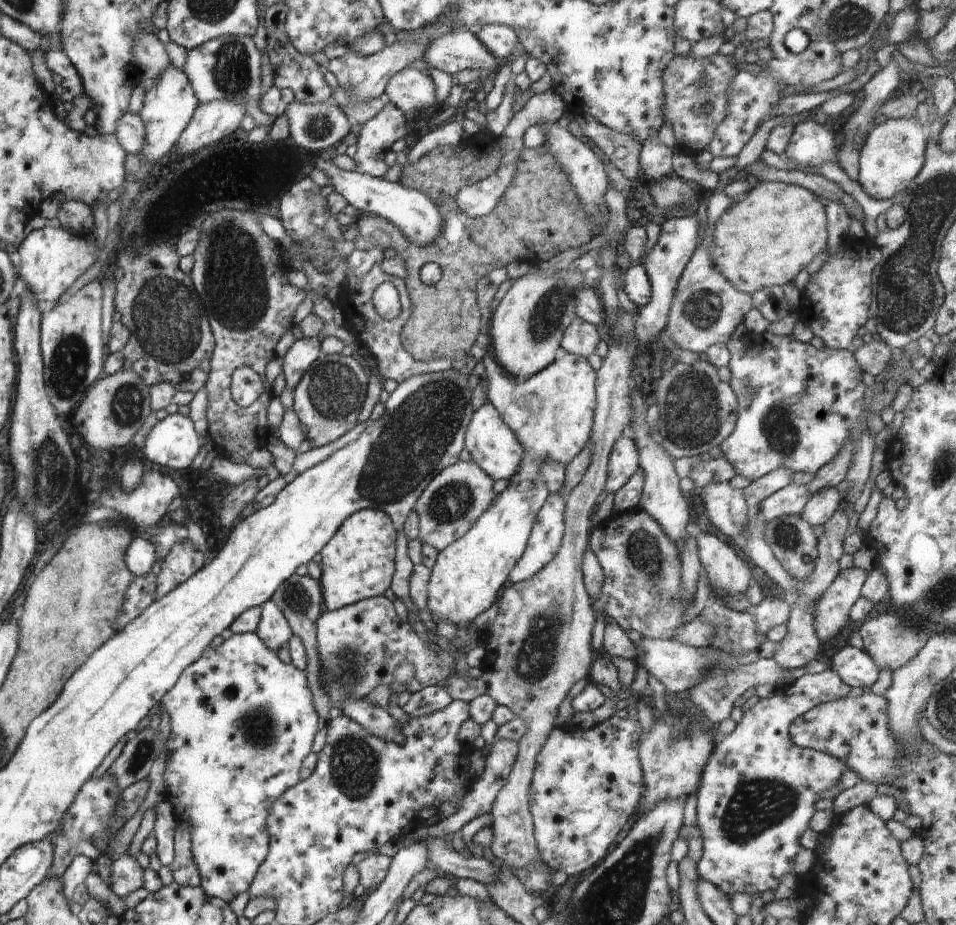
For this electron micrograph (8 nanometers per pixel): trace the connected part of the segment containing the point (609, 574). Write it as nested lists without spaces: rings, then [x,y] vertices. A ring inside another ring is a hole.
[[[639,507],[624,513],[614,512],[592,529],[589,549],[599,561],[605,578],[600,596],[596,600],[591,600],[594,611],[610,616],[624,632],[635,630],[642,638],[674,641],[676,630],[680,630],[686,624],[682,620],[682,615],[692,602],[686,602],[686,598],[680,596],[684,584],[681,576],[681,549],[672,542],[672,538],[664,534],[660,524]]]

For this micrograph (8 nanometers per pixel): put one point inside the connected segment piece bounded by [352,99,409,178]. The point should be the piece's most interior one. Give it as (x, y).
(375, 138)

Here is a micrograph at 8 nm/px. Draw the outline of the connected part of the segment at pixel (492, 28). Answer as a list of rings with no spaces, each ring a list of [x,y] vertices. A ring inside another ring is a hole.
[[[490,24],[484,26],[476,38],[486,46],[486,50],[498,58],[501,64],[504,64],[516,50],[516,46],[520,43],[516,32],[512,28],[505,25]]]

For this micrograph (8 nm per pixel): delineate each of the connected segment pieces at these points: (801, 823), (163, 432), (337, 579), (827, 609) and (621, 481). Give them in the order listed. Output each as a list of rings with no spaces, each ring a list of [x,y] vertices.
[[[830,667],[820,674],[806,673],[791,685],[776,688],[770,698],[760,698],[745,712],[730,734],[717,740],[701,774],[696,800],[696,825],[704,841],[704,854],[696,870],[699,877],[708,880],[723,894],[732,896],[735,892],[751,895],[777,890],[782,876],[794,872],[794,862],[801,847],[800,838],[810,828],[810,820],[816,812],[815,804],[820,800],[819,794],[834,788],[843,773],[851,769],[844,764],[844,760],[828,752],[795,746],[789,729],[792,722],[818,704],[846,698],[851,689]]]
[[[176,413],[158,421],[146,435],[144,452],[147,460],[176,470],[188,468],[203,446],[189,416]]]
[[[364,509],[344,520],[336,534],[322,548],[321,579],[319,580],[324,609],[335,611],[360,600],[384,595],[390,588],[395,572],[397,532],[390,516],[384,510]]]
[[[860,568],[841,570],[834,583],[824,590],[814,606],[814,630],[821,643],[830,641],[847,624],[851,624],[850,610],[861,598],[867,574]]]
[[[629,432],[623,433],[616,442],[609,455],[608,480],[605,490],[609,494],[616,493],[639,468],[638,448]]]

